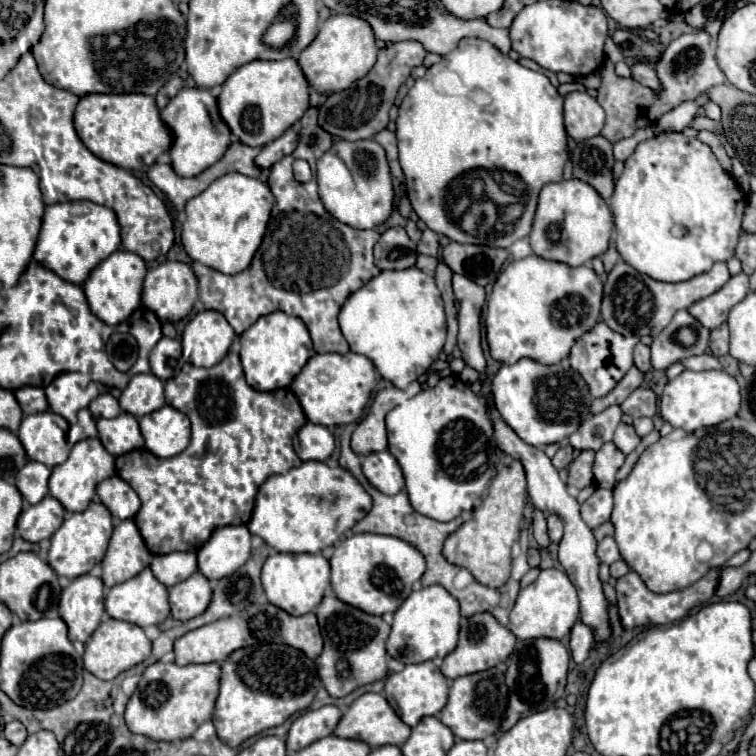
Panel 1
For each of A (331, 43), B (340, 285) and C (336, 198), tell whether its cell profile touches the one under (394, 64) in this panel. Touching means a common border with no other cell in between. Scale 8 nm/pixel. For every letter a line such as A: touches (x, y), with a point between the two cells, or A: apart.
A: touches (360, 79)
B: touches (323, 127)
C: touches (353, 140)

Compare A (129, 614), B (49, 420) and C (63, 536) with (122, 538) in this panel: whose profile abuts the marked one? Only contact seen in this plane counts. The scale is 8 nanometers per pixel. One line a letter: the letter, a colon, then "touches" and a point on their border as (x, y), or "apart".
A: touches (128, 579)
B: apart
C: touches (107, 545)

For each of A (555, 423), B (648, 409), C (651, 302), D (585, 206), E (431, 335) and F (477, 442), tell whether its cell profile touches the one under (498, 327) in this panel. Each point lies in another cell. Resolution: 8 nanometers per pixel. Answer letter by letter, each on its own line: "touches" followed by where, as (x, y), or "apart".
A: touches (533, 361)
B: apart
C: touches (601, 300)
D: touches (559, 261)
E: apart
F: apart

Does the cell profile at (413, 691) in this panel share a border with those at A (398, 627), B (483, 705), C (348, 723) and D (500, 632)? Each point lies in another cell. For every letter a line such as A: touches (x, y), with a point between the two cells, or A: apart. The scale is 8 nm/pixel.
A: touches (420, 661)
B: touches (447, 699)
C: touches (395, 711)
D: touches (442, 673)

